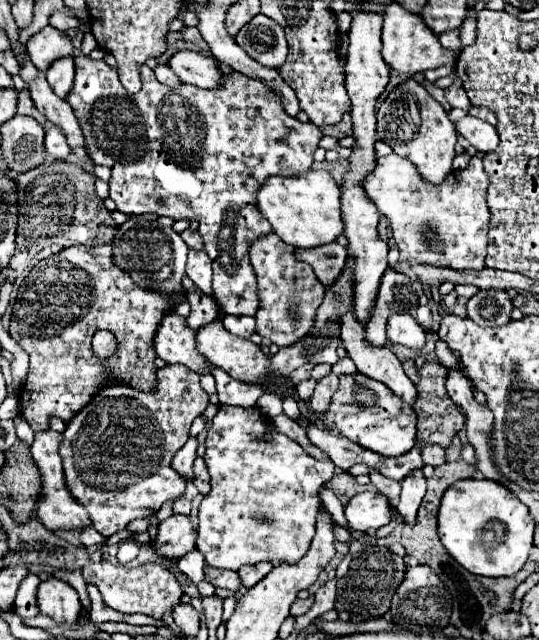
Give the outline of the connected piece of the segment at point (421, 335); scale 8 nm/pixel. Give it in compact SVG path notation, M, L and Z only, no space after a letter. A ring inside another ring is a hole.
M394 313L386 327L386 335L392 343L400 343L414 351L422 351L426 343L426 331L418 325L414 317L410 317L408 313Z

